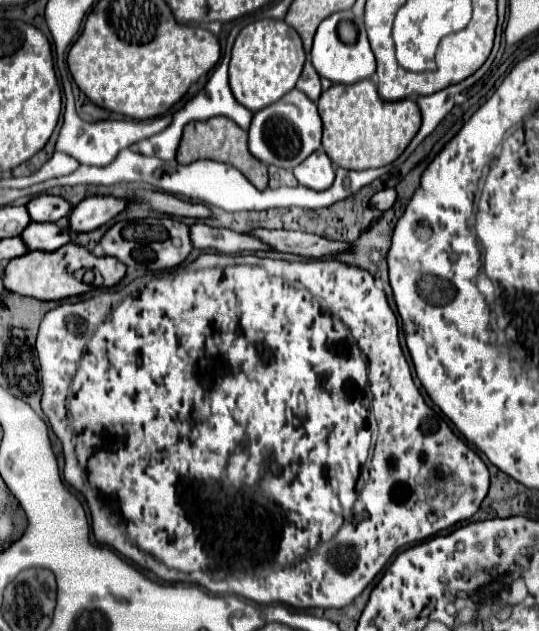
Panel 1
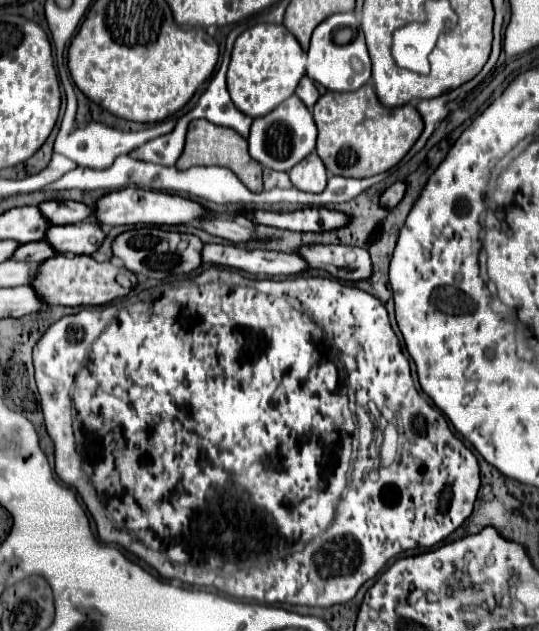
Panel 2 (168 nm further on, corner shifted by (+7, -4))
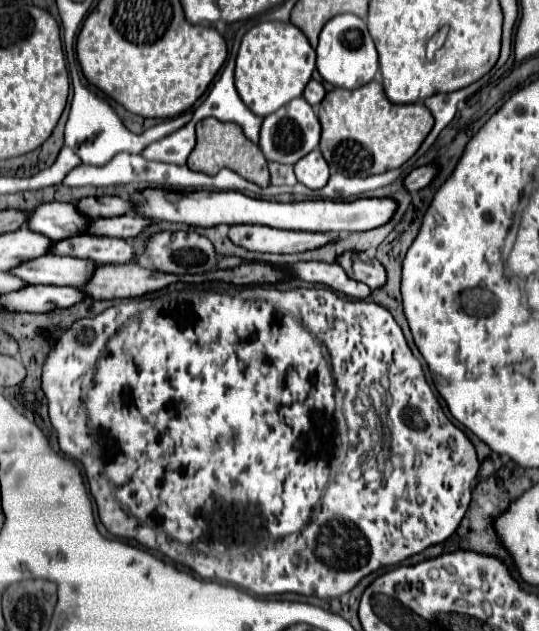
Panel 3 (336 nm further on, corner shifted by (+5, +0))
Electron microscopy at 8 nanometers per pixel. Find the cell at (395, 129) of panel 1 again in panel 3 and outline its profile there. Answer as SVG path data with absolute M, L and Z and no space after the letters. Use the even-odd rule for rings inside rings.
M311 79L303 91L303 97L311 107L321 103L319 121L323 133L319 147L331 167L331 173L367 177L397 169L417 153L427 133L433 129L433 115L423 103L395 105L385 97L383 87L377 81L353 91L333 89L327 95L325 93L325 87L317 79Z

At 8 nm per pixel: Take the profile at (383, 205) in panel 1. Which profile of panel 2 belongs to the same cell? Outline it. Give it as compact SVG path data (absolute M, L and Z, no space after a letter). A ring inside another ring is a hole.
M397 181L397 183L393 183L389 189L385 189L385 191L381 193L379 201L381 201L381 205L385 205L385 209L393 209L393 207L401 201L403 193L405 193L405 183Z

